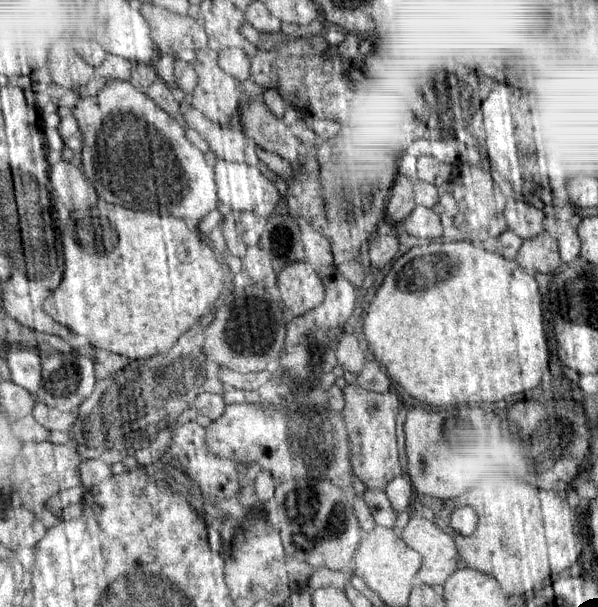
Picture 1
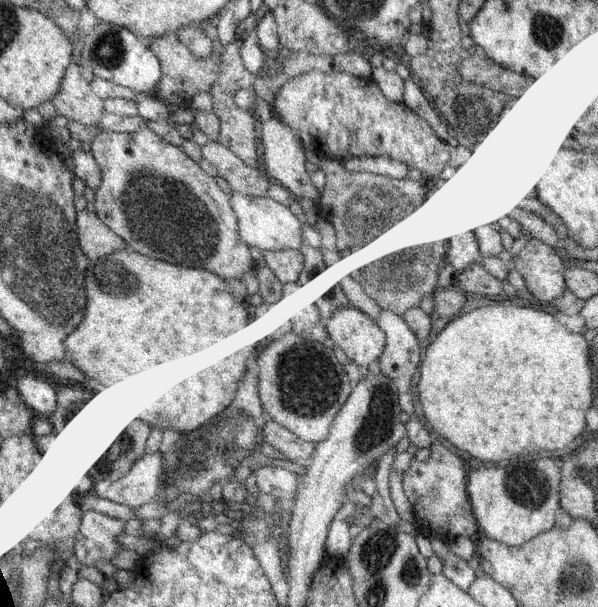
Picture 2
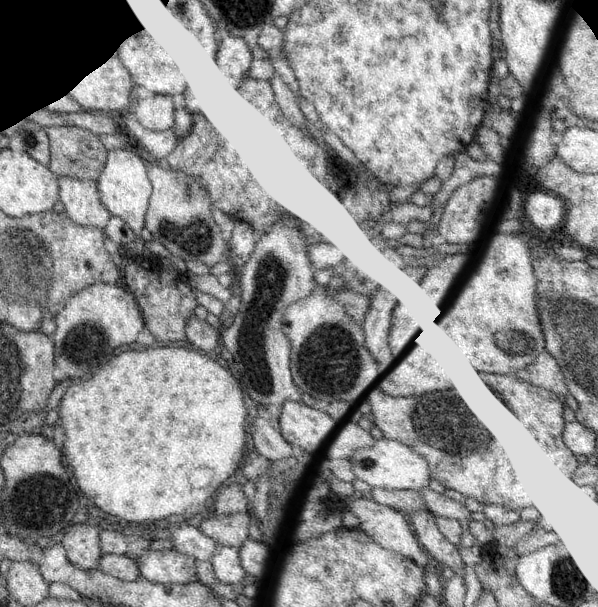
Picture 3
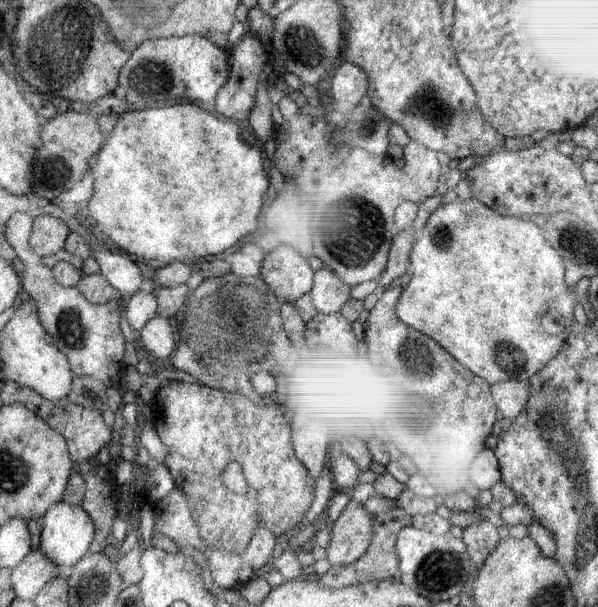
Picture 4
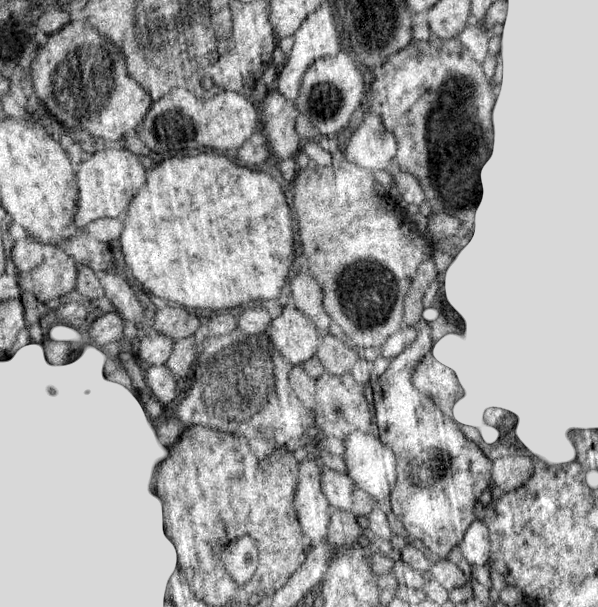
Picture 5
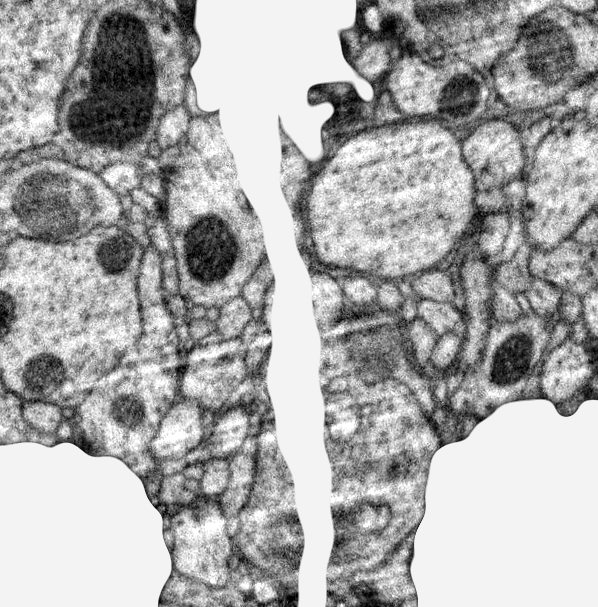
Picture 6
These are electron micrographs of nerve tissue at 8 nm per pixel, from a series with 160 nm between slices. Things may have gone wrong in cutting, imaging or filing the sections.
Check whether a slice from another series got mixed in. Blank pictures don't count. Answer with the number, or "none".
none

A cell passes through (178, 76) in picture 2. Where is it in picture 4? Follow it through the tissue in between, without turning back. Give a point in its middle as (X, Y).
(381, 563)

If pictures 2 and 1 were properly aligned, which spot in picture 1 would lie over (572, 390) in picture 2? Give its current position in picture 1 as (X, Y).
(515, 339)

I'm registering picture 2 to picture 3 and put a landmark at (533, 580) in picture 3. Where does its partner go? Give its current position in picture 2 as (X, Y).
(138, 61)

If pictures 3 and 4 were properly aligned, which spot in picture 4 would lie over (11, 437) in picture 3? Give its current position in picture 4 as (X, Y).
(57, 107)

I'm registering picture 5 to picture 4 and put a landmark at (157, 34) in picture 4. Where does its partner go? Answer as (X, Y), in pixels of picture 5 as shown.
(190, 79)

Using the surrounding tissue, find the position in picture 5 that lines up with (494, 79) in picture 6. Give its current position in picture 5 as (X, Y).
(135, 110)

